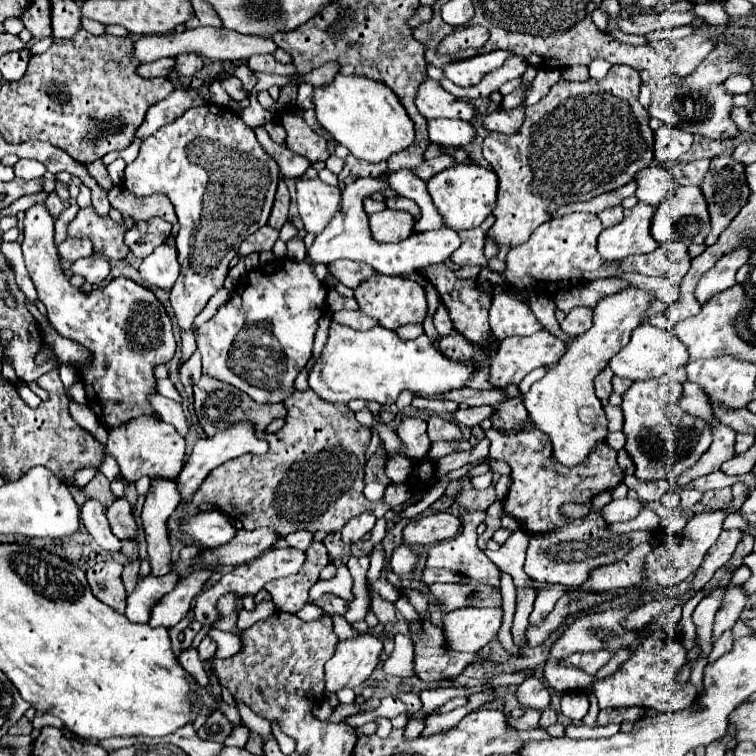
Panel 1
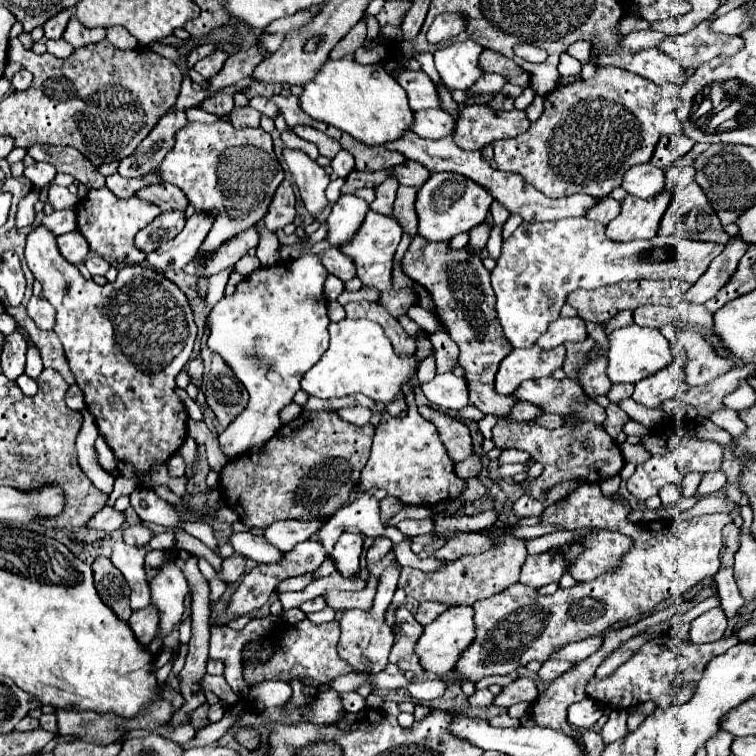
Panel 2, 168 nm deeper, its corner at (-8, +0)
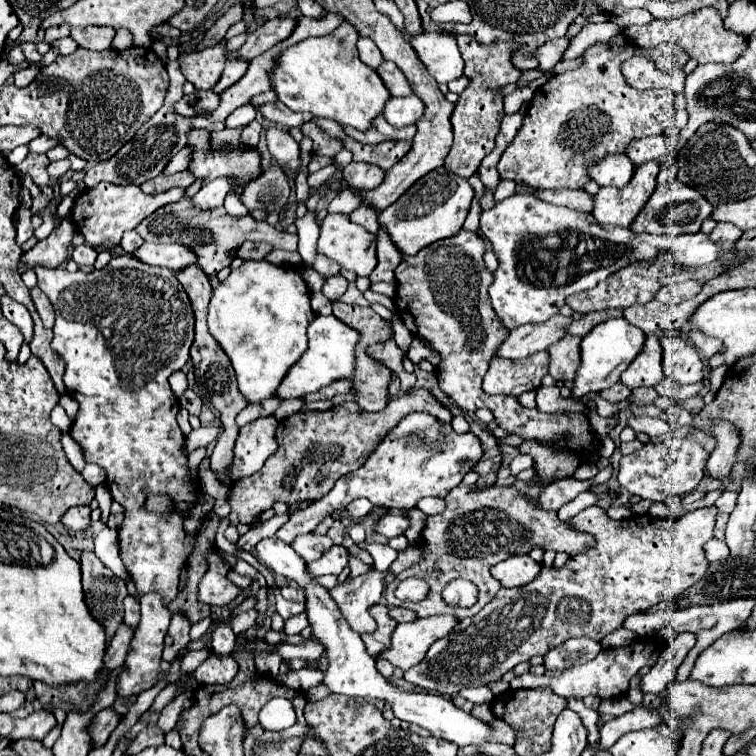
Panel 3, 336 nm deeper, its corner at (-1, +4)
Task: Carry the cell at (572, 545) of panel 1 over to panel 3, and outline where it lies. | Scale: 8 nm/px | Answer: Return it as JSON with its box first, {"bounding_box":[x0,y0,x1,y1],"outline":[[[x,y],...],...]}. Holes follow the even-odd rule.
{"bounding_box":[493,555,541,587],"outline":[[[513,555],[493,567],[493,577],[497,577],[503,587],[523,587],[533,581],[539,571],[541,565],[529,555]]]}

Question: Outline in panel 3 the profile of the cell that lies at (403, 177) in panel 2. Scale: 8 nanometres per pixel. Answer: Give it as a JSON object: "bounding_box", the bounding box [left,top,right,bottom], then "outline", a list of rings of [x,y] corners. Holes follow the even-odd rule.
{"bounding_box":[341,161,385,189],"outline":[[[353,161],[341,171],[341,177],[345,183],[349,183],[349,187],[375,189],[385,179],[385,169],[375,167],[371,163],[355,163]]]}

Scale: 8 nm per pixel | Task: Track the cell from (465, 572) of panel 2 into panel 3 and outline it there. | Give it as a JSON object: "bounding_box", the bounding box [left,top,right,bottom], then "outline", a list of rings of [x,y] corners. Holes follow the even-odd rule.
{"bounding_box":[385,483,597,619],"outline":[[[461,483],[457,489],[453,489],[445,497],[445,501],[447,501],[447,509],[427,519],[427,529],[423,533],[427,557],[421,563],[401,571],[395,577],[395,581],[385,587],[385,597],[389,605],[407,607],[415,611],[417,617],[449,613],[449,615],[457,615],[459,619],[465,619],[465,617],[475,615],[501,589],[501,583],[497,583],[497,579],[491,575],[491,567],[511,555],[529,553],[533,547],[541,547],[545,551],[567,553],[569,557],[575,557],[579,553],[593,549],[597,543],[593,535],[577,531],[569,523],[561,521],[555,511],[537,509],[523,495],[519,495],[513,487],[493,485],[493,487],[477,491],[475,487],[467,487]],[[407,577],[417,577],[417,579],[427,581],[429,593],[423,601],[405,603],[395,597],[397,585]],[[457,577],[467,579],[477,587],[477,603],[469,609],[451,607],[441,597],[445,585]]]}

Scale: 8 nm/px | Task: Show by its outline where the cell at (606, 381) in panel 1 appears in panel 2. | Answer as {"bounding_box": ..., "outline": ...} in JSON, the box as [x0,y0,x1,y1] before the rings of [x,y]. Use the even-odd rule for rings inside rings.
{"bounding_box":[564,337,612,395],"outline":[[[586,337],[582,343],[566,343],[566,361],[564,373],[578,381],[586,395],[606,395],[612,387],[610,379],[606,377],[606,355],[602,349],[596,347],[592,337]],[[596,351],[596,357],[590,357]]]}

